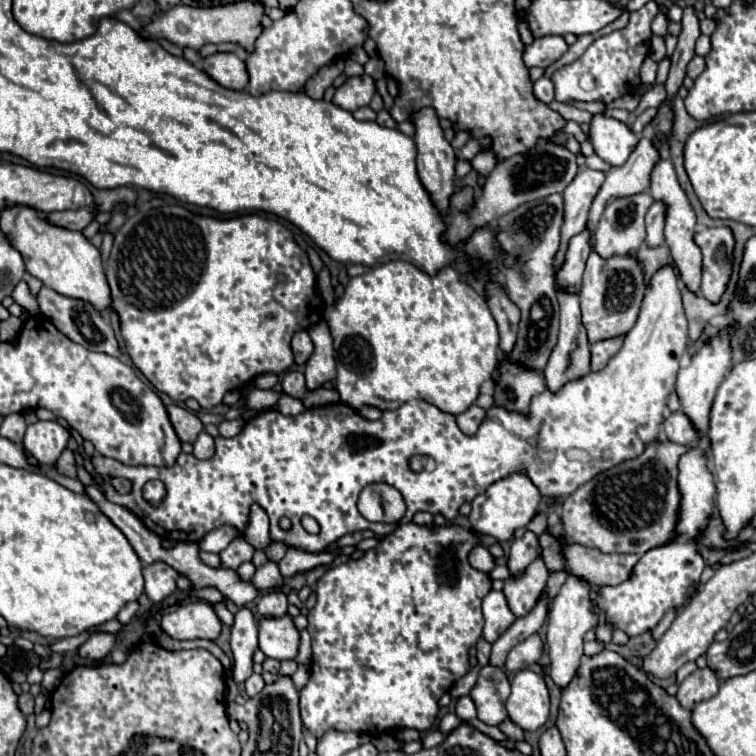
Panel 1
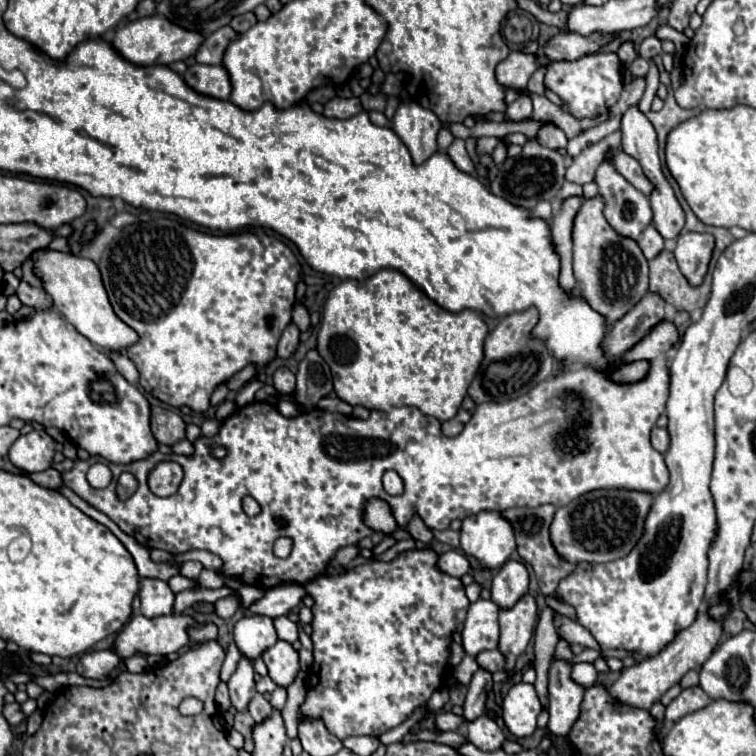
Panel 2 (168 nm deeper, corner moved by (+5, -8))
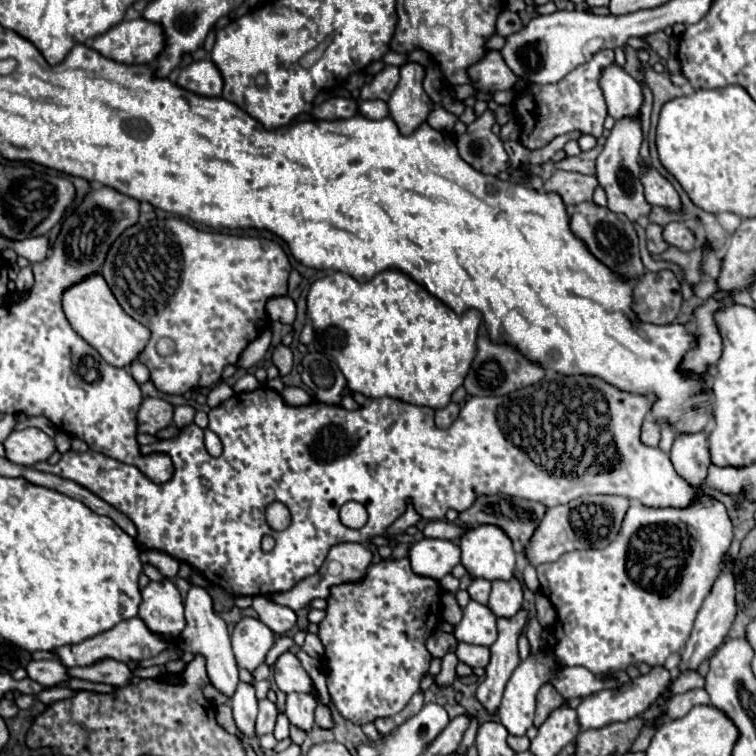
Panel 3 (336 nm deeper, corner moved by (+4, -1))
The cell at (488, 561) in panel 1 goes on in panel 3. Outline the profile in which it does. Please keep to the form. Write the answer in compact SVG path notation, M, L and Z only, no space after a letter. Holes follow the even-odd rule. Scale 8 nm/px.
M423 538L409 550L413 572L419 576L433 576L441 580L461 562L461 548L449 540Z

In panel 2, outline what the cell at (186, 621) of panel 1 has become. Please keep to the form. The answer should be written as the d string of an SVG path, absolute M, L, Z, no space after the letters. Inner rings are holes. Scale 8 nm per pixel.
M134 615L122 631L118 631L114 643L112 643L112 651L120 657L120 659L128 659L134 657L136 653L144 653L144 655L170 655L180 651L186 643L188 643L188 631L186 627L192 623L192 617L184 617L184 615L166 615L166 617L156 617L156 619L148 619L144 615Z

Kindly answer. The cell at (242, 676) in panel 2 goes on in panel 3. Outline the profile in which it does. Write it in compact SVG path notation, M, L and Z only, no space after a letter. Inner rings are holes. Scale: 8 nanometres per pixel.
M239 682L233 698L231 698L233 718L237 724L237 730L243 736L255 734L255 718L257 718L257 696L253 684Z

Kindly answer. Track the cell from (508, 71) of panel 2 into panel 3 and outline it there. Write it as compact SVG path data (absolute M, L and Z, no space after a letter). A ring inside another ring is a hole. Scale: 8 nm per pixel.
M491 50L485 54L481 62L477 62L473 68L469 68L469 76L473 80L473 86L481 92L497 92L497 90L509 90L513 88L521 78L507 66L499 50Z

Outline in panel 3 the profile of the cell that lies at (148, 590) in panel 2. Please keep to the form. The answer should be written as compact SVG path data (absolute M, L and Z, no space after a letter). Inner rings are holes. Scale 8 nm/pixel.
M171 580L149 582L141 592L139 616L149 624L149 630L173 640L179 638L185 628L183 600L177 586Z

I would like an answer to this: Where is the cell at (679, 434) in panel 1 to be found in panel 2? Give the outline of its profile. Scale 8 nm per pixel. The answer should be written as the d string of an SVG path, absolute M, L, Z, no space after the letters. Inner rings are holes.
M654 427L652 429L652 435L650 435L650 441L652 441L652 447L660 453L666 453L668 451L668 445L670 445L670 437L668 437L668 431L662 429L662 427Z

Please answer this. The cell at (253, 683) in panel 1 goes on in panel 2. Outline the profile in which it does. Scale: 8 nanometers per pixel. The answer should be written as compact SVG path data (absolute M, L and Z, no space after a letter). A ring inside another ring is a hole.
M256 693L256 697L250 701L248 711L250 711L250 715L252 715L252 719L254 719L256 723L262 723L262 721L268 719L268 715L272 713L272 705L270 705L260 693Z

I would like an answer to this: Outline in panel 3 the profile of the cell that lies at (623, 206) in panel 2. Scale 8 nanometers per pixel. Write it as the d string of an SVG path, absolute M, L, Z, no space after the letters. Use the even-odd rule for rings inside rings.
M637 118L617 120L601 154L597 156L597 180L607 194L607 208L615 214L625 214L631 222L637 222L641 216L649 216L651 204L643 196L641 186L641 168L639 168L639 146L641 146L641 126Z

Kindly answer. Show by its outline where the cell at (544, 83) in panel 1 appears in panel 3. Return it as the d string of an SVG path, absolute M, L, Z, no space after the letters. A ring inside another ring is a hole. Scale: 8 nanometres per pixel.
M485 110L481 118L467 126L467 132L457 138L461 158L483 174L499 174L509 168L509 156L503 142L491 132L495 112Z

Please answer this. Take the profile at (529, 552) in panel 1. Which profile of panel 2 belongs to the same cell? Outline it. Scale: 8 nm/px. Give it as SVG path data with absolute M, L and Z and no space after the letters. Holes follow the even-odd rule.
M508 561L500 573L492 579L492 601L500 609L514 607L526 593L528 593L528 571L524 563Z

